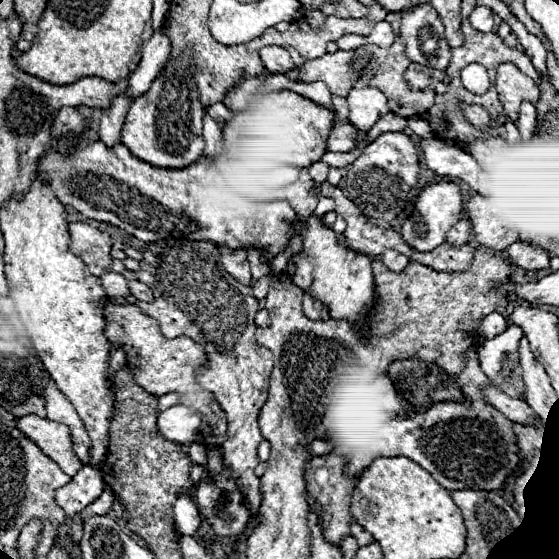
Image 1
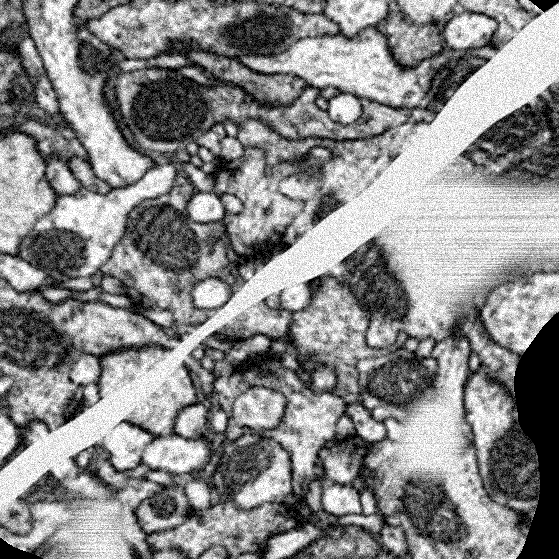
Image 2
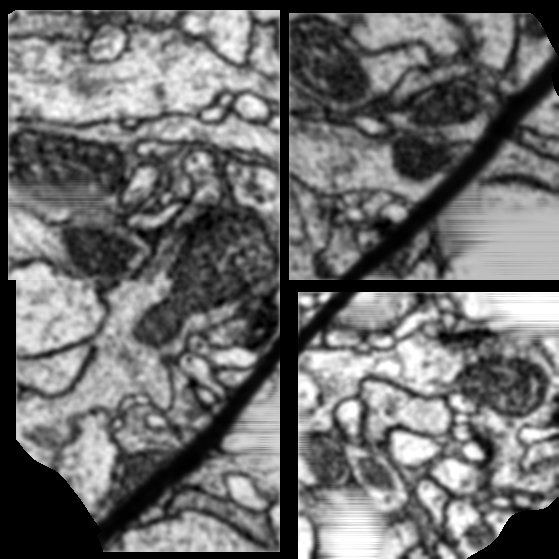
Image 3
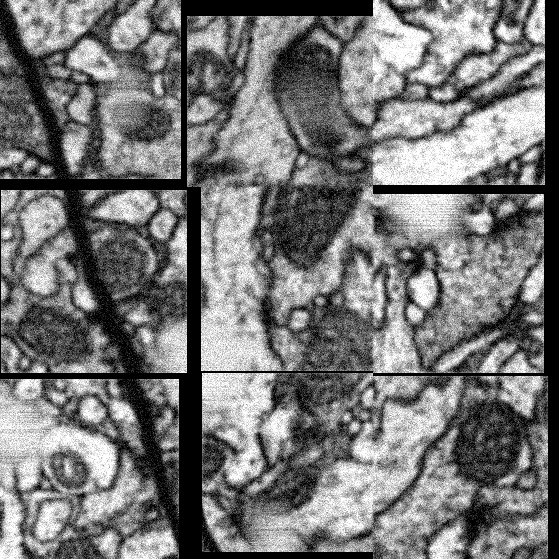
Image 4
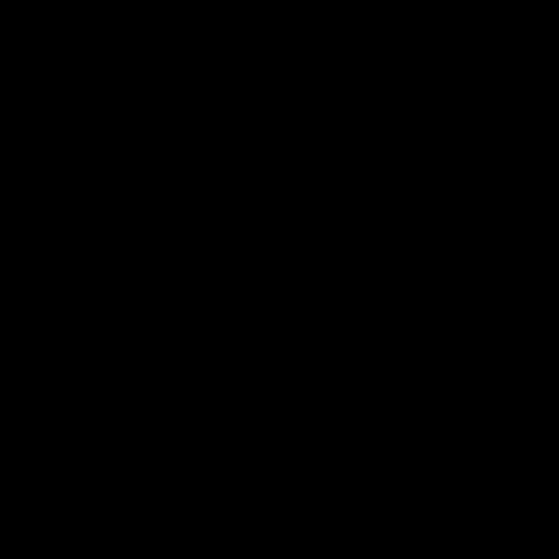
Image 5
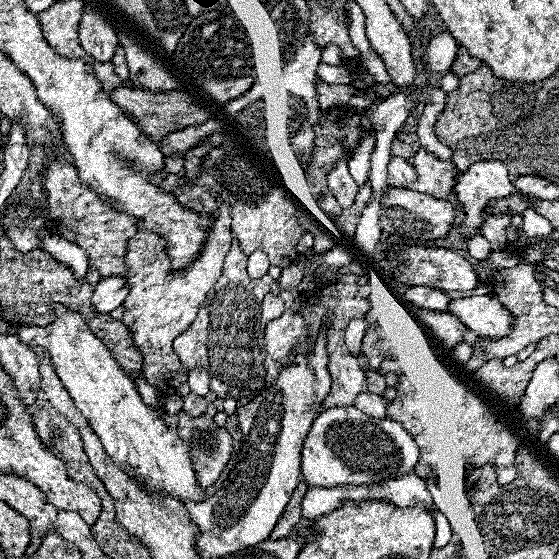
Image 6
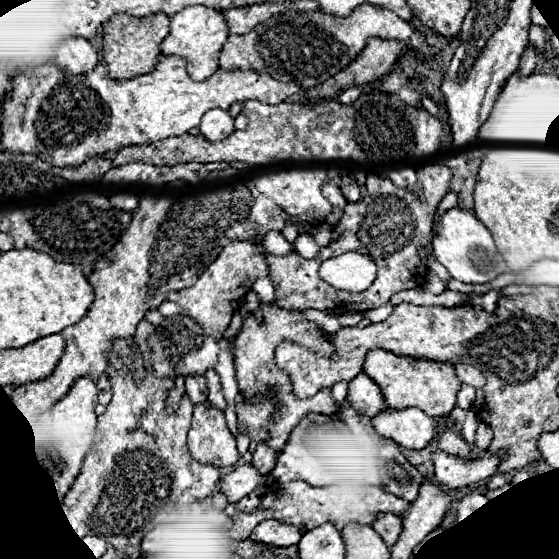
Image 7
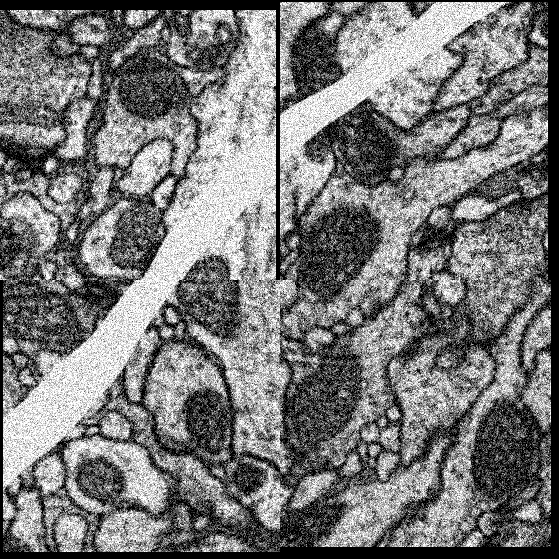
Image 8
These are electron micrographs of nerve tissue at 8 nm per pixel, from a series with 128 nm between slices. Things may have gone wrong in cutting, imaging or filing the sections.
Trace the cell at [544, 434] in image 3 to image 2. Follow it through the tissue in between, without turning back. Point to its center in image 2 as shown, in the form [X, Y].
[0, 386]

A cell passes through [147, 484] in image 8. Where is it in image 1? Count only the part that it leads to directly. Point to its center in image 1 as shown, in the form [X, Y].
[241, 7]

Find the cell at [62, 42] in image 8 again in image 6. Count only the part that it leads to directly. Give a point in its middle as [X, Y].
[464, 65]

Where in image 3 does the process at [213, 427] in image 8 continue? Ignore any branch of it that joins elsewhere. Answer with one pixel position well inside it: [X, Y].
[391, 406]

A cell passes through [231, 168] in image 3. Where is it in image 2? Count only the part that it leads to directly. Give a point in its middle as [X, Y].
[263, 219]

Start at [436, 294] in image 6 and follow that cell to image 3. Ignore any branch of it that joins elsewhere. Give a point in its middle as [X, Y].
[349, 415]

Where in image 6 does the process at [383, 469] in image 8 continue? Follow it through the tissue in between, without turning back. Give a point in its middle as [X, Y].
[210, 448]

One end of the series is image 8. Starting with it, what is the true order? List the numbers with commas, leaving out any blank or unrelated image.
8, 4, 1, 6, 2, 7, 3

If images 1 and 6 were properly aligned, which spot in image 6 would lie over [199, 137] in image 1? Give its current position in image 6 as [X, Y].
[348, 417]

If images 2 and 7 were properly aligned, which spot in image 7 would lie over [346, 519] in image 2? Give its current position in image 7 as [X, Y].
[223, 509]

